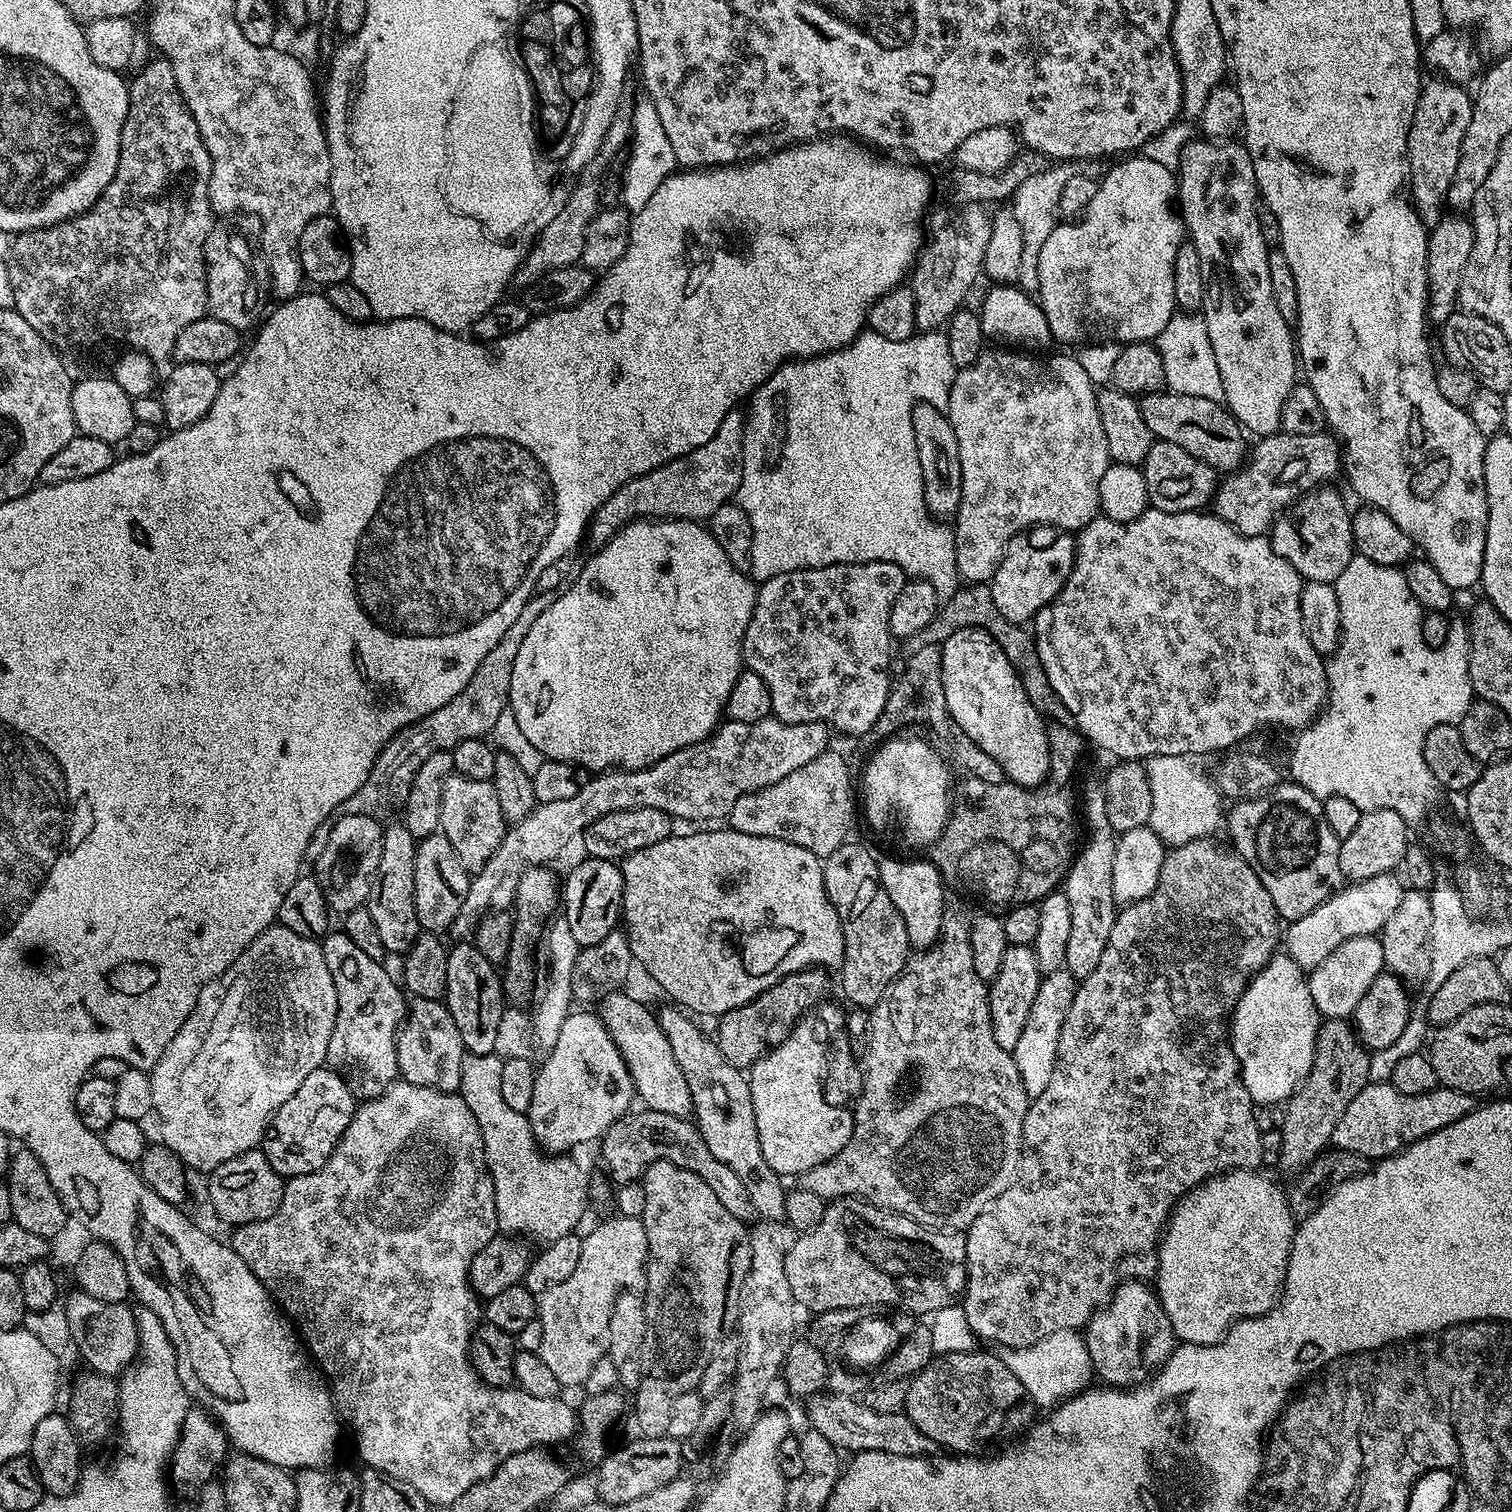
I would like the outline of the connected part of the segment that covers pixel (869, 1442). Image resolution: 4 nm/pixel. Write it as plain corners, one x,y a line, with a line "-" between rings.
832,1391
807,1397
808,1420
811,1431
822,1434
837,1450
848,1454
858,1452
889,1452
899,1456
923,1456
933,1451
934,1445
914,1422
903,1412
894,1414
878,1414
878,1410
870,1410
863,1399
854,1396
843,1396

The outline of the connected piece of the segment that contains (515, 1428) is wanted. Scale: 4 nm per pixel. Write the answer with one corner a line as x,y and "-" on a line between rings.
397,1082
391,1084
382,1095
376,1096
372,1100
363,1101
363,1103
357,1107
356,1113
352,1116
350,1126
346,1126
342,1138
336,1144
336,1149
332,1151
326,1163
310,1174
287,1177
284,1185
284,1193
282,1194
282,1202
278,1206
278,1210
274,1214
270,1214
270,1218
266,1218
262,1222
241,1224
233,1232
236,1233
233,1234
232,1240
230,1239
231,1248
242,1258
242,1262
246,1262
246,1266
250,1266
252,1273
255,1274
255,1276
264,1283
264,1287
272,1293
272,1299
277,1301
281,1309
294,1321
295,1327
298,1329
299,1335
302,1337
311,1359
318,1365
319,1371
322,1373
325,1381
330,1385
332,1403
336,1405
339,1419
343,1421
347,1427
349,1424
349,1426
352,1427
353,1434
356,1435
356,1452
365,1460
363,1463
367,1465
367,1467
390,1474
394,1478
402,1478
402,1482
410,1482
410,1486
414,1486
414,1490
418,1490
418,1494
422,1494
422,1498
426,1498
429,1505
455,1505
456,1500
462,1498
462,1494
466,1494
466,1490
470,1490
473,1481
477,1479
478,1473
476,1473
476,1471
479,1470
480,1463
488,1464
487,1466
498,1465
515,1452
524,1452
527,1448
552,1446
548,1444
560,1444
563,1440
571,1441
573,1437
575,1437
578,1431
578,1412
575,1407
571,1408
571,1406
564,1401
564,1398
534,1398
534,1394
526,1394
523,1390
515,1386
495,1388
495,1386
488,1385
487,1382
480,1379
479,1374
472,1367
472,1361
469,1360
472,1333
476,1331
478,1321
481,1319
482,1304
476,1293
472,1291
472,1285
468,1283
468,1271
470,1270
470,1262
474,1258
474,1254
478,1254
478,1250
482,1250
482,1246
486,1246
492,1241
493,1236
497,1235
498,1229
496,1226
496,1207
494,1206
494,1184
492,1182
492,1176
488,1172
488,1164
484,1161
484,1147
482,1146
482,1138
478,1130
478,1122
474,1118
474,1114
470,1114
470,1106
466,1106
466,1102
456,1092
439,1092
439,1090
431,1088
430,1086
418,1086
417,1084

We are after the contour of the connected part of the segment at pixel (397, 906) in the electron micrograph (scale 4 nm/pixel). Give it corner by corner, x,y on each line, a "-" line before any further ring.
403,822
389,823
384,829
382,858
378,858
378,870
370,886
366,907
370,910
370,918
378,935
382,937
382,946
388,954
407,952
422,931
418,914
414,910
414,854
417,843
417,837
406,830

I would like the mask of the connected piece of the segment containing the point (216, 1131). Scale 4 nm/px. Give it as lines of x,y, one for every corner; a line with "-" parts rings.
279,922
272,925
250,946
239,958
227,968
218,978
214,978
198,994
198,1002
194,1002
194,1010
190,1010
190,1018
182,1022
182,1030
174,1034
170,1046
166,1046
162,1058
158,1058
156,1065
150,1069
150,1094
154,1094
152,1111
155,1119
160,1119
159,1139
174,1154
178,1154
180,1161
189,1169
211,1174
215,1168
222,1166
222,1162
230,1162
230,1158
238,1158
238,1154
251,1152
264,1139
268,1125
272,1123
272,1116
280,1109
282,1102
302,1086
302,1081
309,1074
314,1074
328,1059
330,1034
334,1030
334,1022
338,1014
338,990
334,990
334,978
330,974
330,966
326,966
324,950
319,939
311,940
302,934
294,934
294,930
286,930

